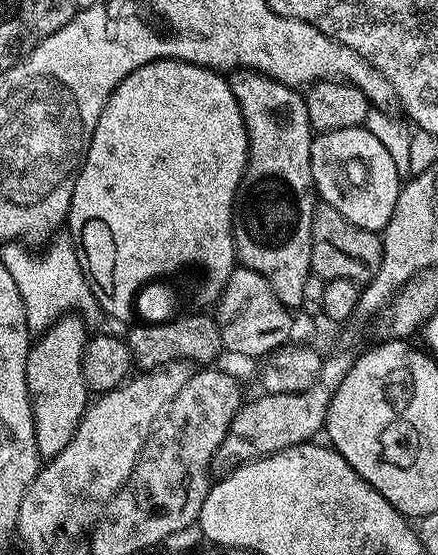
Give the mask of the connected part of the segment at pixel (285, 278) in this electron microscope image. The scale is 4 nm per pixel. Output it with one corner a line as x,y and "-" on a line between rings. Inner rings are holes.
233,69
230,70
229,80
231,90
241,107
241,115
245,119
245,131
247,132
247,166
243,172
243,178
239,184
239,189
235,192
235,210
231,213
231,234
235,240
235,255
238,264
244,269
257,271
262,277
270,280
271,286
275,289
277,299
288,307
299,307
302,299
302,291
311,272
311,224
313,214
317,204
317,194
315,192
315,180
311,174
311,139
313,130
309,123
309,111
307,110
306,96
298,88
286,85
280,81
275,81
272,77
264,77
256,69

